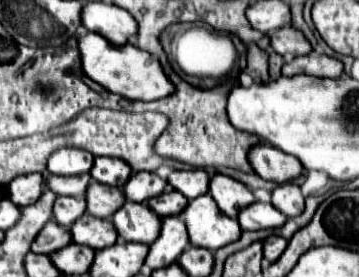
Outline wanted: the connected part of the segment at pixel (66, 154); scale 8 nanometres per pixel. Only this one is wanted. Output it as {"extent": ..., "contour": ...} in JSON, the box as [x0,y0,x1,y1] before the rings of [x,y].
{"extent":[48,147,94,175],"contour":[[[64,147],[50,155],[48,171],[54,175],[82,175],[90,173],[94,157],[84,149]]]}

